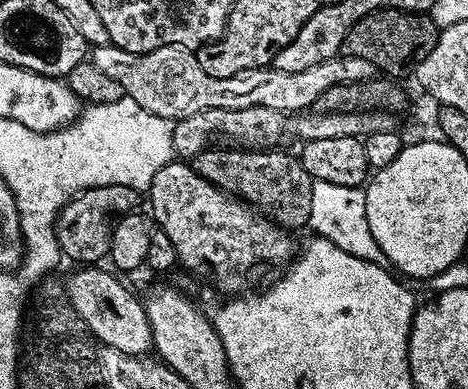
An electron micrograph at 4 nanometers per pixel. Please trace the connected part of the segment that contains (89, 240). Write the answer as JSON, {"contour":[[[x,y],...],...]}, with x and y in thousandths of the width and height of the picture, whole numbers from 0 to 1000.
{"contour":[[[231,473],[229,478],[207,478],[205,483],[188,483],[152,509],[132,542],[124,550],[122,566],[115,571],[115,614],[124,622],[124,635],[143,666],[167,674],[158,679],[209,679],[233,656],[235,630],[239,627],[239,596],[244,594],[246,568],[265,550],[293,542],[297,491],[274,483],[265,473]]]}

